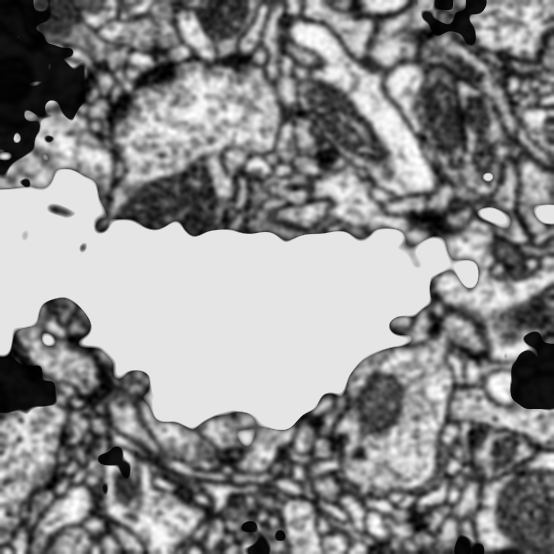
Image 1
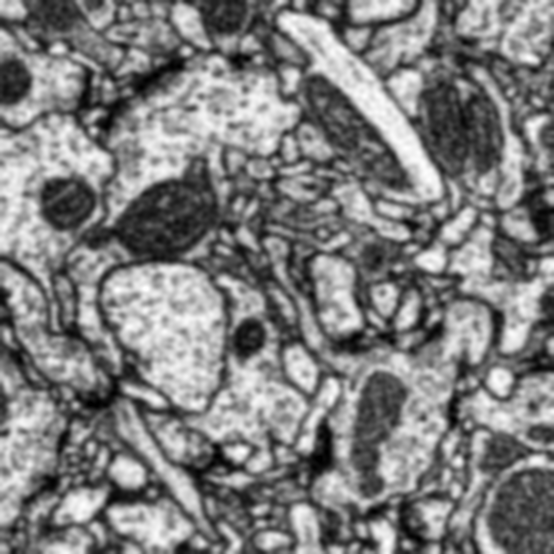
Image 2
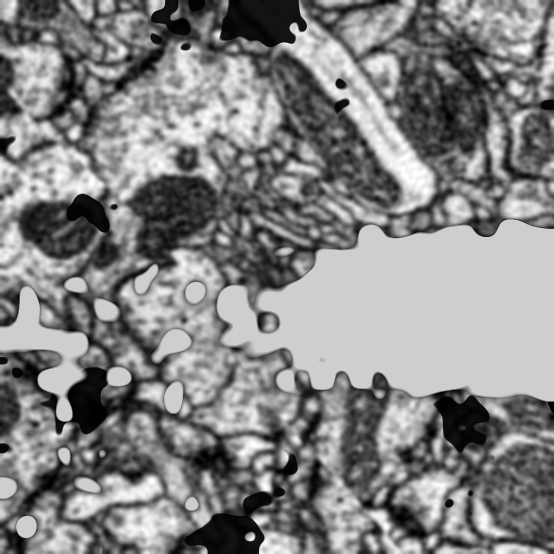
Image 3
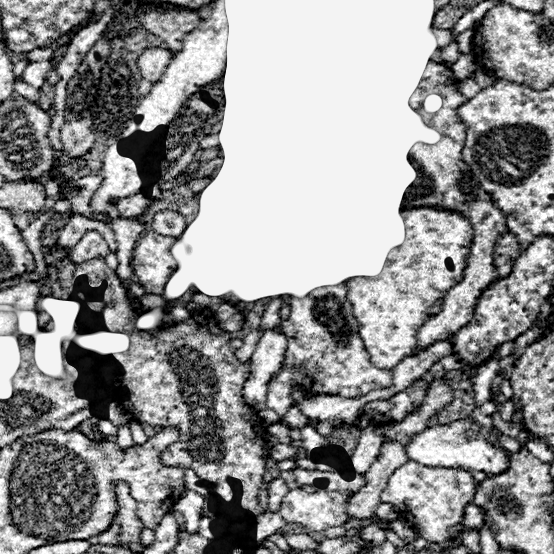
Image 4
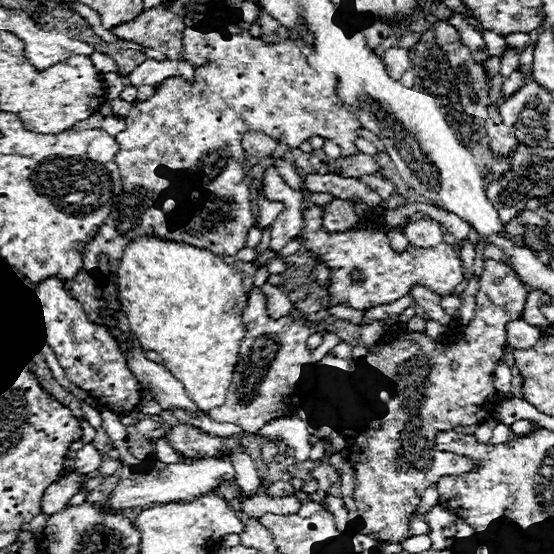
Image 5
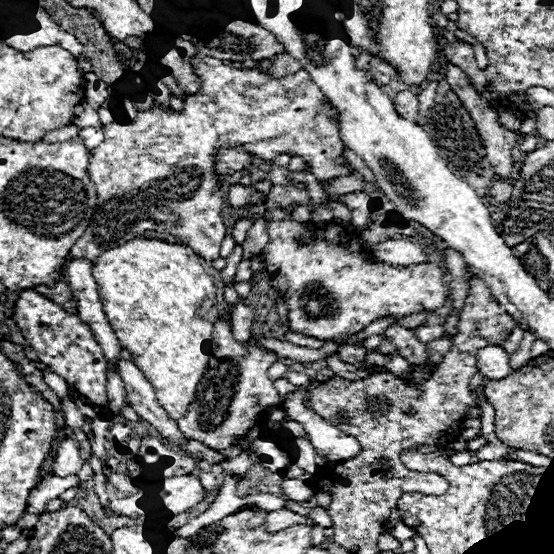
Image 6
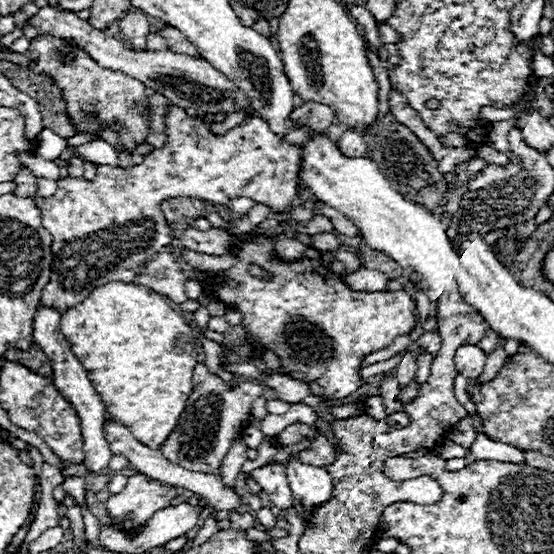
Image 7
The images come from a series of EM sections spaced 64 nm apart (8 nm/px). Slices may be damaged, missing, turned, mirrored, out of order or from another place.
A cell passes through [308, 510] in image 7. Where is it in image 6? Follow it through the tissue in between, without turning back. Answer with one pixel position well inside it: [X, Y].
[334, 445]

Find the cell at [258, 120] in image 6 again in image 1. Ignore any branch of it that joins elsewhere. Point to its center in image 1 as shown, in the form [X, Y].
[171, 133]

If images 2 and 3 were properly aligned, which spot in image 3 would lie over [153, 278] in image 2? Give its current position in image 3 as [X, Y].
[173, 283]

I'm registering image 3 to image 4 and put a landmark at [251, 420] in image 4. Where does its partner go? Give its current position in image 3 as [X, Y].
[314, 438]

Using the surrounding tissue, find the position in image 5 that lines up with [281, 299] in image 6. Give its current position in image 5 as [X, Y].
[321, 277]

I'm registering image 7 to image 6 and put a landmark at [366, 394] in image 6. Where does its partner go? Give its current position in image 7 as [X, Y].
[347, 430]

